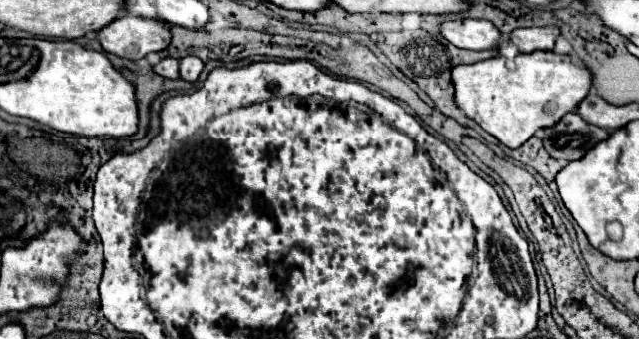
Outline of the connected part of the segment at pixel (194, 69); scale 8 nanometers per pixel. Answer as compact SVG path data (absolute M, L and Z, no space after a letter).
M186 55L180 59L180 77L194 83L198 79L198 75L202 73L202 59L200 57L194 57L194 55Z

